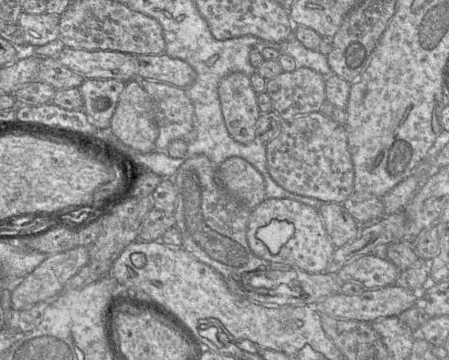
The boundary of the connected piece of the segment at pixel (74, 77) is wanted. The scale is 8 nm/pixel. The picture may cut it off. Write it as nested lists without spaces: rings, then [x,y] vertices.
[[[57,57],[42,58],[36,81],[46,82],[56,91],[68,88],[79,88],[84,77],[62,65]]]

